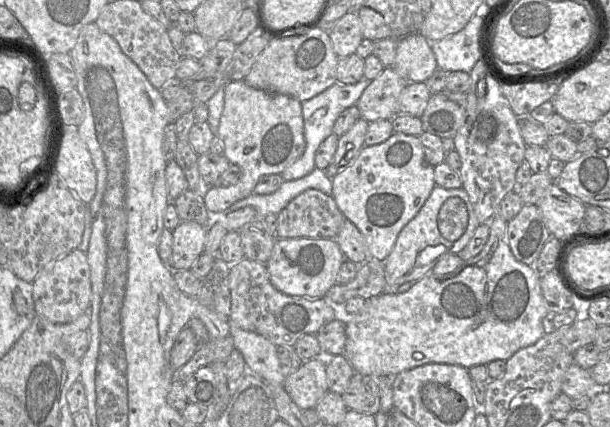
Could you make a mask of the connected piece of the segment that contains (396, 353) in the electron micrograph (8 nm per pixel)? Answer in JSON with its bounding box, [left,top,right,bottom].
[343,214,548,377]

